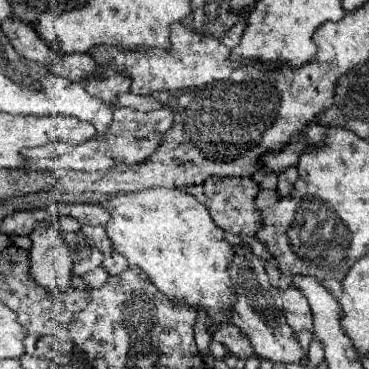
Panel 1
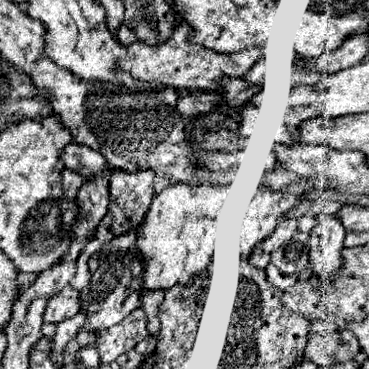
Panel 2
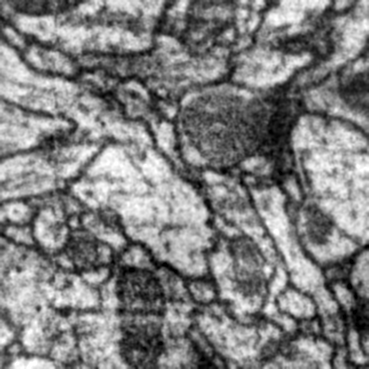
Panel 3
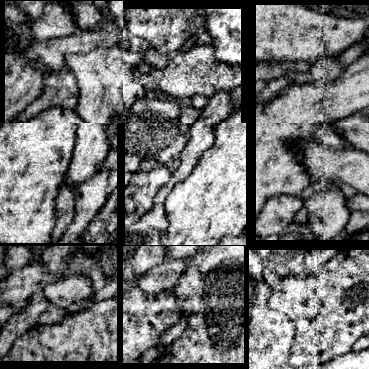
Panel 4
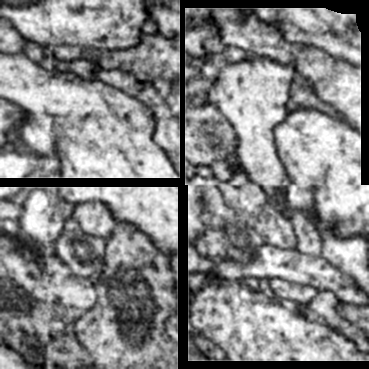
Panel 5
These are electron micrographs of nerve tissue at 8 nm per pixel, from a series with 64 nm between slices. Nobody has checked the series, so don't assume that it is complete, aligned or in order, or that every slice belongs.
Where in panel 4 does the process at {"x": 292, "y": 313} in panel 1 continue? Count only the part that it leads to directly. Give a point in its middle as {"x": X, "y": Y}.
{"x": 62, "y": 294}

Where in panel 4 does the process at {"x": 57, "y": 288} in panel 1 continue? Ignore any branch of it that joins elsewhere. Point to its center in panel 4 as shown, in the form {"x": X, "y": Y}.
{"x": 328, "y": 213}

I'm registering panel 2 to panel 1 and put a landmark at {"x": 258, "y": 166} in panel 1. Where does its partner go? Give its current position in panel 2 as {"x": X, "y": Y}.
{"x": 98, "y": 164}

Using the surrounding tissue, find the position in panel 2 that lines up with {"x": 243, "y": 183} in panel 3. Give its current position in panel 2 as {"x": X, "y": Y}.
{"x": 114, "y": 181}

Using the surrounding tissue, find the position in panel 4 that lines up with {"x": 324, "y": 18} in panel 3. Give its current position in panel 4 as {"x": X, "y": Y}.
{"x": 49, "y": 18}

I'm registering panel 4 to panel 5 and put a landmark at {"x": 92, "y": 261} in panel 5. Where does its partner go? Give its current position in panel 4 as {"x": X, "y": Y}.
{"x": 272, "y": 262}

